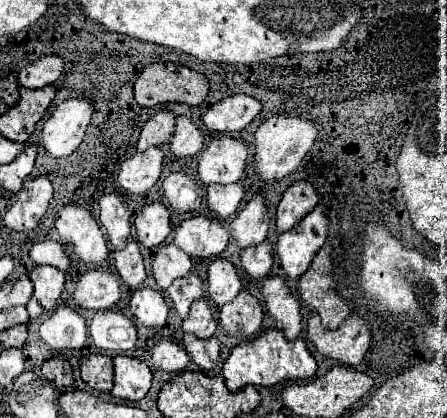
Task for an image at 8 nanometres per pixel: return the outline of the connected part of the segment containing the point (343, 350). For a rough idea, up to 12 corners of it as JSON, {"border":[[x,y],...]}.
{"border":[[348,316],[324,330],[308,318],[308,340],[322,356],[358,366],[370,348],[370,330]]}

